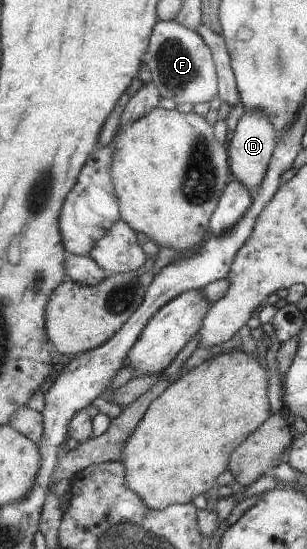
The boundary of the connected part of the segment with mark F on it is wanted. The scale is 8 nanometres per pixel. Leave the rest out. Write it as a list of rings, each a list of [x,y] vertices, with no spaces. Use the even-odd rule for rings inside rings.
[[[160,20],[155,29],[150,49],[145,56],[145,65],[152,69],[153,82],[160,87],[162,97],[164,99],[173,99],[178,105],[190,103],[194,107],[214,101],[216,96],[219,96],[219,71],[215,62],[214,52],[201,33],[176,20]]]

